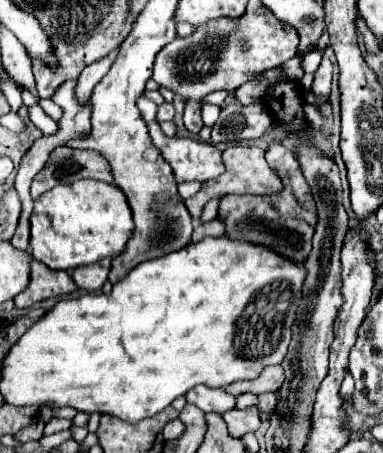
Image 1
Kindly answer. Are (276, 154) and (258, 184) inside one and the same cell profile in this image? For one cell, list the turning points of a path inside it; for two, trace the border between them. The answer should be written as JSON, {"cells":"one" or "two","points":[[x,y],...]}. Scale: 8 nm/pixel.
{"cells":"two","points":[[220,198],[228,194],[274,195],[284,189],[281,177],[278,177],[277,171],[271,169],[266,161],[265,147]]}

